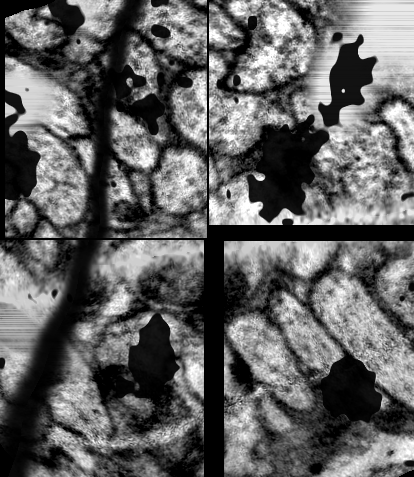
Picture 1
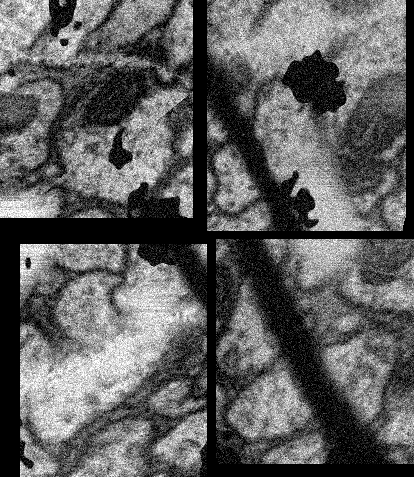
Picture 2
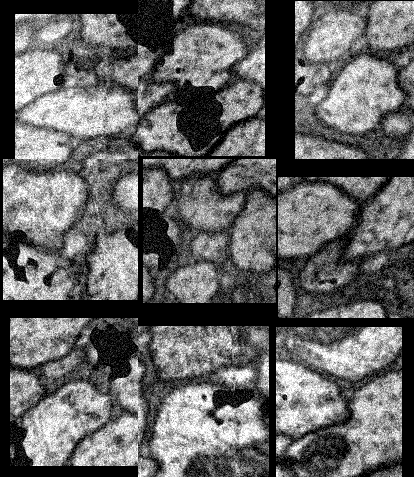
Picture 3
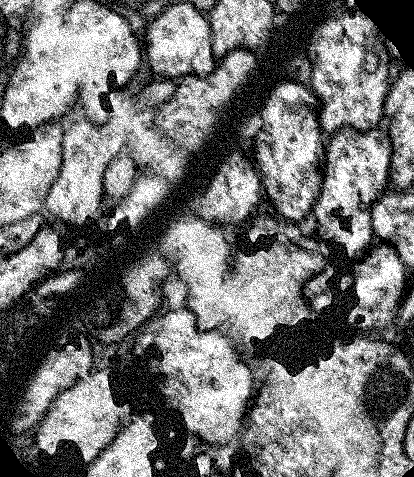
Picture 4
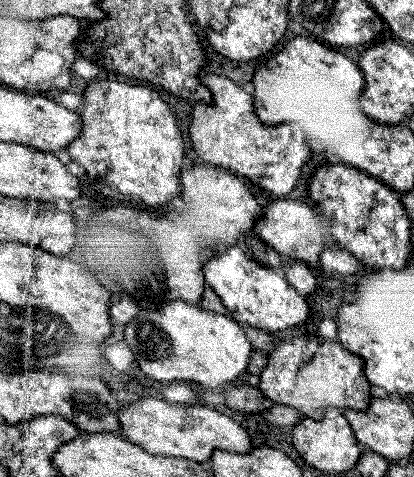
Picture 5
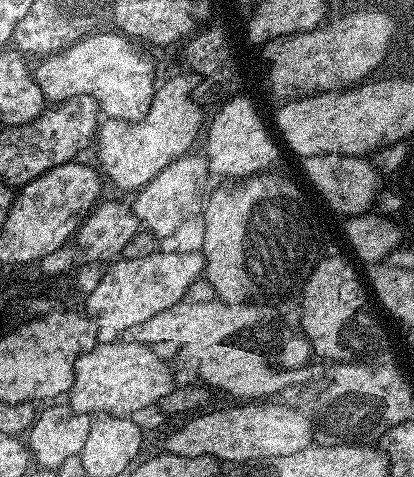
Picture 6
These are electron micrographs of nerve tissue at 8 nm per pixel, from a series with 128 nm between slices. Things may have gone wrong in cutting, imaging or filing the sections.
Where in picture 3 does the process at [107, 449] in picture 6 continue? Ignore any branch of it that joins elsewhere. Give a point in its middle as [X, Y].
[269, 226]

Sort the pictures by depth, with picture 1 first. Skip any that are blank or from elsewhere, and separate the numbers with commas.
1, 6, 5, 4, 2, 3

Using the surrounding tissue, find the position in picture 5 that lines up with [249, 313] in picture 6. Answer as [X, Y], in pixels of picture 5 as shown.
[183, 325]

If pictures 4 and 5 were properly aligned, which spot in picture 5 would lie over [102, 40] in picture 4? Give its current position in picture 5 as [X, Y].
[271, 476]

